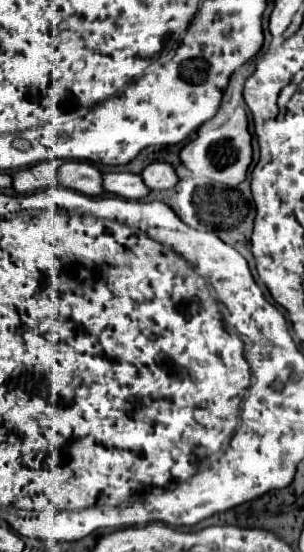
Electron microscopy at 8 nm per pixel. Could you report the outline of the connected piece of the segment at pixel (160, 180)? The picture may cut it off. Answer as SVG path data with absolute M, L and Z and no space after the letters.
M150 163L140 173L144 177L144 183L148 189L170 189L178 183L178 177L168 163Z

